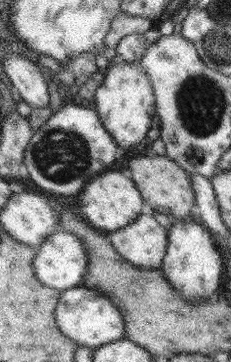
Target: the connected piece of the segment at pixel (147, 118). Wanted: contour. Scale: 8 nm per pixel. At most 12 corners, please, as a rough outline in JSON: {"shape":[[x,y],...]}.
{"shape":[[113,57],[93,102],[120,154],[156,114],[139,62]]}

